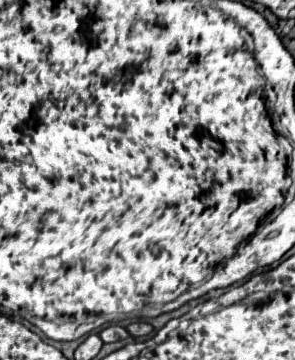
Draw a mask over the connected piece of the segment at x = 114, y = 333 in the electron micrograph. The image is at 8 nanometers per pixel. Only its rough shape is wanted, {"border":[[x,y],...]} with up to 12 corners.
{"border":[[120,325],[102,329],[104,343],[126,339],[128,331]]}

